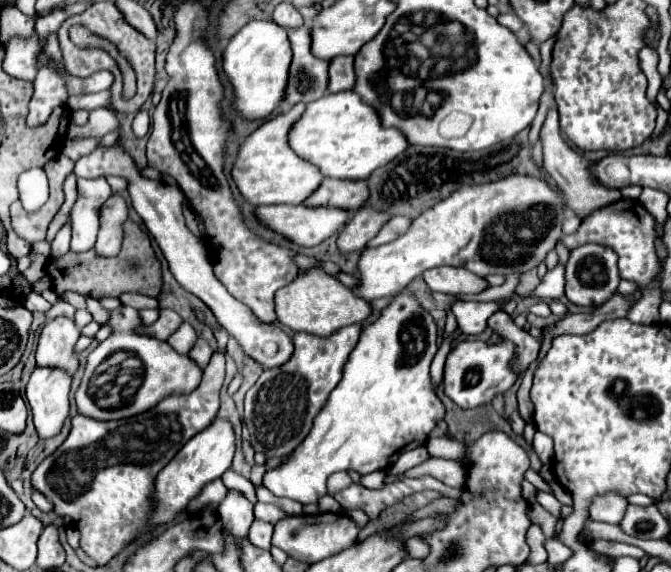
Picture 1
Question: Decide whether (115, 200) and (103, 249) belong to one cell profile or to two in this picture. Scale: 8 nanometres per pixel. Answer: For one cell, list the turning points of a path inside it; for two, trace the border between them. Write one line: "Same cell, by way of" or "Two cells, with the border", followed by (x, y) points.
Same cell, by way of (109, 225)

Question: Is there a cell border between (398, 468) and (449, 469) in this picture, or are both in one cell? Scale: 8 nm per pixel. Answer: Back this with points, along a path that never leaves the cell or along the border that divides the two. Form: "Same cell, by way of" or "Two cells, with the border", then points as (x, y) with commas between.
Two cells, with the border (403, 477), (405, 472), (408, 472), (409, 470), (411, 470), (411, 468), (418, 466), (421, 462), (428, 460), (430, 457)

